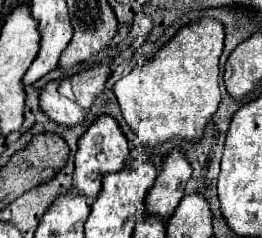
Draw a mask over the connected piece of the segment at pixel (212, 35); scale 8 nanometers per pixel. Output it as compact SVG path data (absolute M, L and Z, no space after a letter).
M202 17L202 19L196 19L196 21L180 27L178 33L166 45L162 45L154 53L152 59L134 67L128 75L124 75L120 81L116 81L112 91L118 99L122 115L144 143L156 147L174 137L198 141L204 135L204 129L220 103L218 59L222 55L222 47L224 47L224 25L218 19Z

